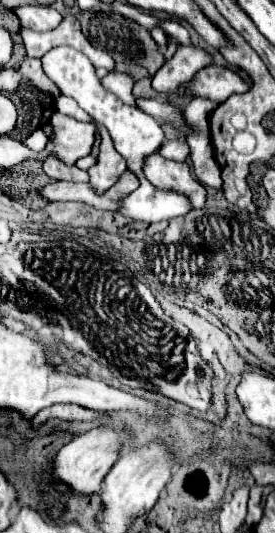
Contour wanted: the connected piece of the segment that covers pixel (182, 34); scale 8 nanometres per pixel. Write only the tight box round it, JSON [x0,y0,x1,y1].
[161,20,191,44]

